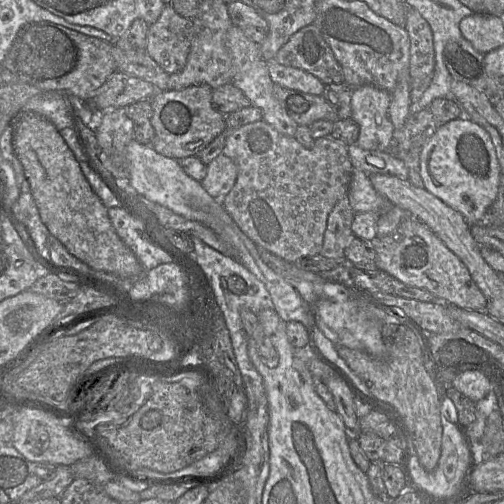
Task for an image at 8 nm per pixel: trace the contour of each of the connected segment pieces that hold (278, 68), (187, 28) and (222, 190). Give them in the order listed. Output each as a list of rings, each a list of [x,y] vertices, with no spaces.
[[[274,59],[269,61],[269,74],[275,84],[312,95],[322,95],[325,87],[311,73],[276,63]]]
[[[168,4],[157,21],[149,26],[146,52],[166,73],[174,74],[185,67],[192,38],[193,20],[180,16],[171,4]]]
[[[221,153],[207,165],[207,173],[201,185],[212,198],[221,200],[234,187],[237,174],[236,164]]]

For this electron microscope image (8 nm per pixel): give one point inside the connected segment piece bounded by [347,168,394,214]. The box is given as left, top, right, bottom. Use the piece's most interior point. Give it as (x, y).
(362, 196)

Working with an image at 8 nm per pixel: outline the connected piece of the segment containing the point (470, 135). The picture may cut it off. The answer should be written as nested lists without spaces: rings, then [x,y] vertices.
[[[466,116],[438,127],[420,149],[424,188],[459,212],[469,226],[481,224],[498,193],[500,166],[489,134]]]

